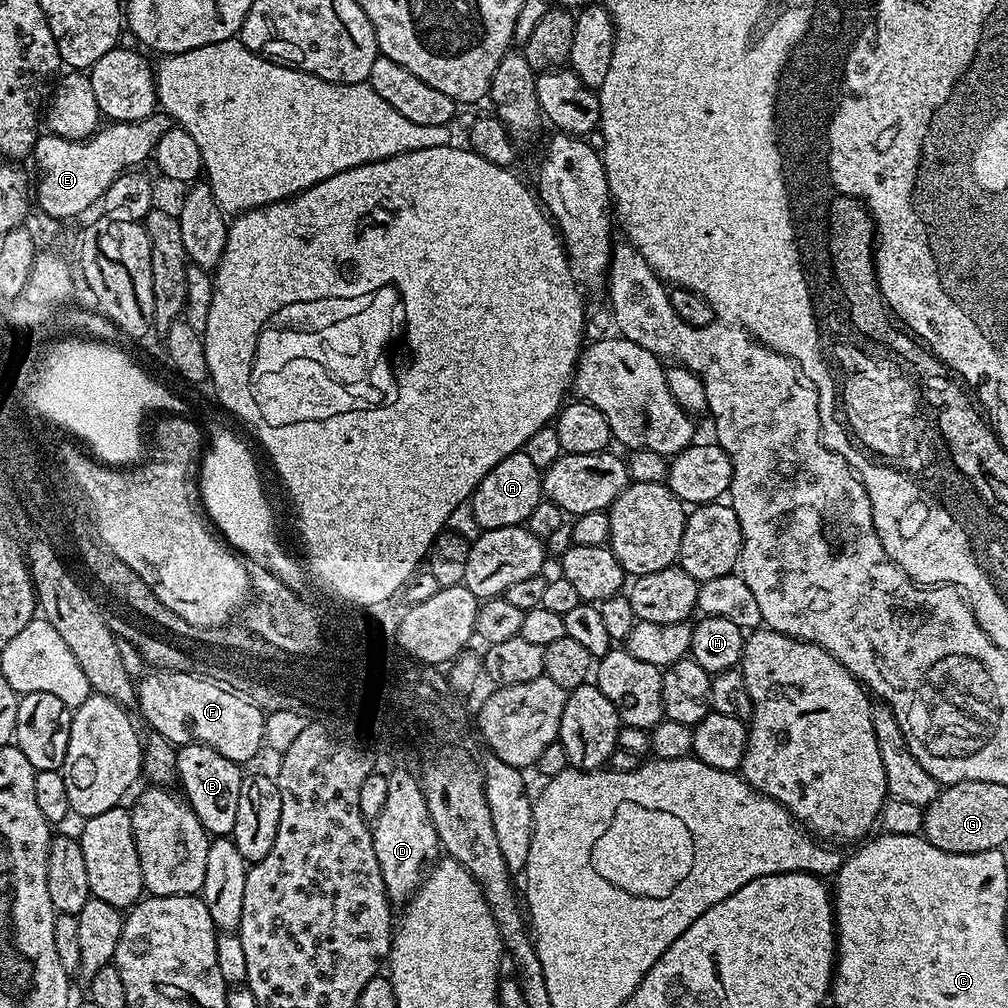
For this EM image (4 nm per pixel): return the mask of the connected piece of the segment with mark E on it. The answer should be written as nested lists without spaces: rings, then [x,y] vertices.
[[[157,110],[149,115],[145,119],[135,120],[134,122],[130,123],[122,123],[120,121],[113,121],[108,125],[105,125],[100,129],[96,130],[94,134],[89,136],[89,138],[84,140],[72,140],[72,139],[65,139],[64,137],[58,137],[55,134],[51,134],[49,132],[43,133],[39,135],[36,139],[35,146],[32,151],[32,159],[34,158],[34,164],[36,166],[36,180],[34,176],[34,198],[38,200],[37,207],[39,211],[44,212],[54,218],[59,220],[66,220],[66,218],[72,218],[84,211],[86,211],[95,201],[101,201],[103,199],[103,195],[106,189],[109,188],[110,182],[114,180],[116,176],[118,176],[123,171],[127,171],[133,169],[134,167],[143,165],[142,163],[145,159],[148,160],[154,153],[154,148],[160,137],[164,135],[168,130],[170,130],[174,126],[174,121],[172,116],[169,115],[167,112],[163,110]]]

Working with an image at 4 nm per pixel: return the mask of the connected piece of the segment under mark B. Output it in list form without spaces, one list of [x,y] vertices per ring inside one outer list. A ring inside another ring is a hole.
[[[182,744],[176,748],[176,775],[182,795],[194,810],[198,822],[208,831],[209,837],[231,837],[234,818],[238,818],[238,794],[242,790],[241,765],[218,754],[205,744]]]

